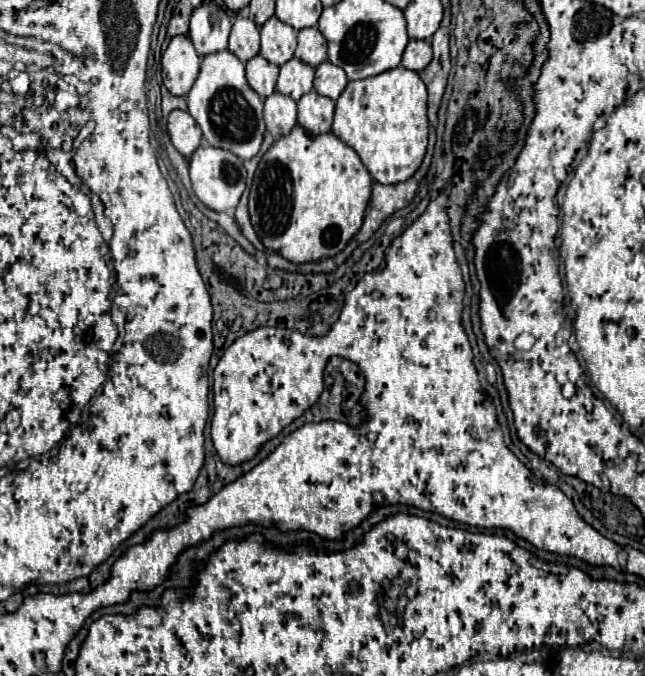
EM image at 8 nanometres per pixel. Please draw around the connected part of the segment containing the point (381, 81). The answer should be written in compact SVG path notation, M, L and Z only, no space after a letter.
M395 67L377 77L349 81L335 103L333 133L355 149L373 181L391 185L415 175L427 151L427 89L419 73Z

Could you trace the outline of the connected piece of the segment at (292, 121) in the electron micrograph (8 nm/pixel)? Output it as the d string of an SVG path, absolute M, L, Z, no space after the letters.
M273 93L265 99L263 119L273 139L281 139L297 125L297 103L281 93Z

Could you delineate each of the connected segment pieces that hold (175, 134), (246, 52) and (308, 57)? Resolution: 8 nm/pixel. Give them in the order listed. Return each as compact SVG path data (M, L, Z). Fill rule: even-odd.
M171 111L167 129L169 129L169 137L171 137L171 143L175 145L175 149L185 159L191 159L191 155L195 153L195 149L199 149L199 145L203 141L203 135L201 135L195 119L191 119L191 115L187 115L187 111Z
M239 15L235 19L229 37L229 51L243 63L259 53L259 27L247 15Z
M317 27L299 31L297 39L299 39L299 45L297 45L295 57L299 61L303 61L311 67L319 67L323 61L327 61L327 43Z

